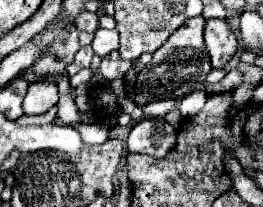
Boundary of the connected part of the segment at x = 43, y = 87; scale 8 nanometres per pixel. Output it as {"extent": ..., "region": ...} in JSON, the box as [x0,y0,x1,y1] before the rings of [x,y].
{"extent":[24,83,58,115],"region":[[[32,83],[24,97],[26,115],[44,115],[58,103],[58,89],[54,83]]]}

